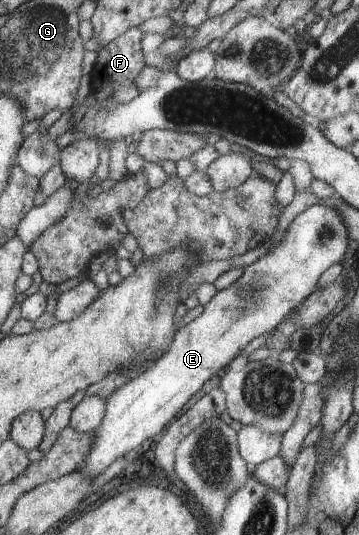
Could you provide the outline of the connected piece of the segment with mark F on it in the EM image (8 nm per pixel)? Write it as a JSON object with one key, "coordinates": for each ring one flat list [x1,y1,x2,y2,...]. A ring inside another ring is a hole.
{"coordinates":[[132,27,124,34,108,43,98,52,98,57,92,69,90,87,91,94,100,105,108,105,108,99,114,99,118,103,130,103,140,95,138,87,138,75,146,67,145,53,142,51,141,41,145,33,140,27]]}

